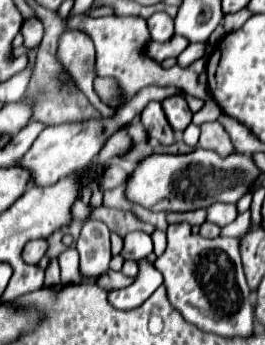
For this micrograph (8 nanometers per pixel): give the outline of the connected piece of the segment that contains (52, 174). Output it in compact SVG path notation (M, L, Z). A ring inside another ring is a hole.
M144 87L140 89L122 109L118 109L112 117L100 117L100 119L86 119L86 121L76 121L76 123L62 123L62 125L52 125L46 127L38 139L34 141L34 145L30 147L30 151L22 157L22 167L30 169L32 173L32 181L30 185L52 185L58 179L84 169L86 165L90 165L90 161L100 153L100 149L104 147L104 141L114 135L118 129L122 129L130 119L134 119L134 115L142 113L142 109L150 103L150 101L162 101L168 95L180 95L178 87Z

